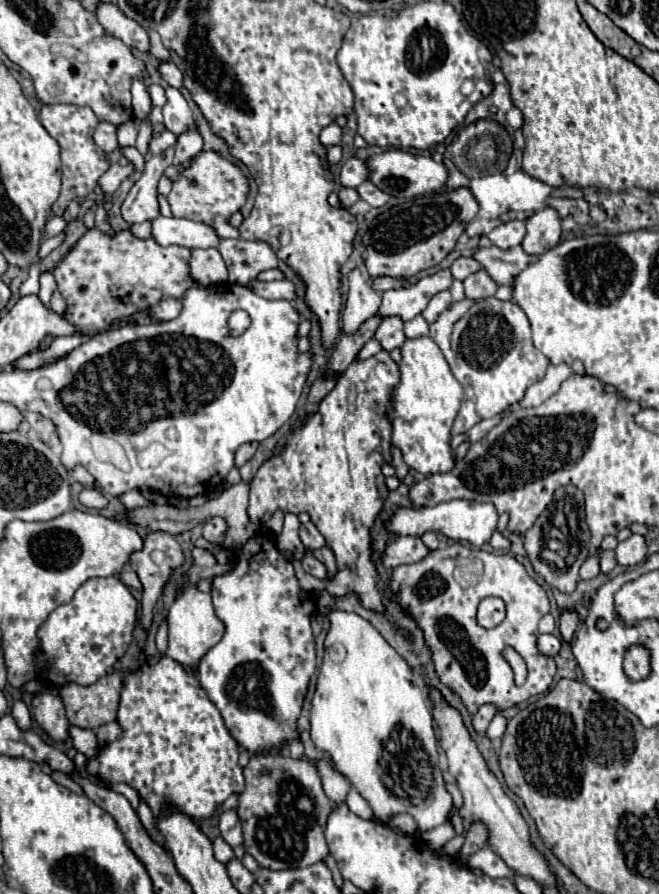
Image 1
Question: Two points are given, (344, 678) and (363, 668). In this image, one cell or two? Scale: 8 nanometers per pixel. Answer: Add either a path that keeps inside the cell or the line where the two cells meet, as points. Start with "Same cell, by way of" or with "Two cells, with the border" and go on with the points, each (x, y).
Same cell, by way of (353, 671)

